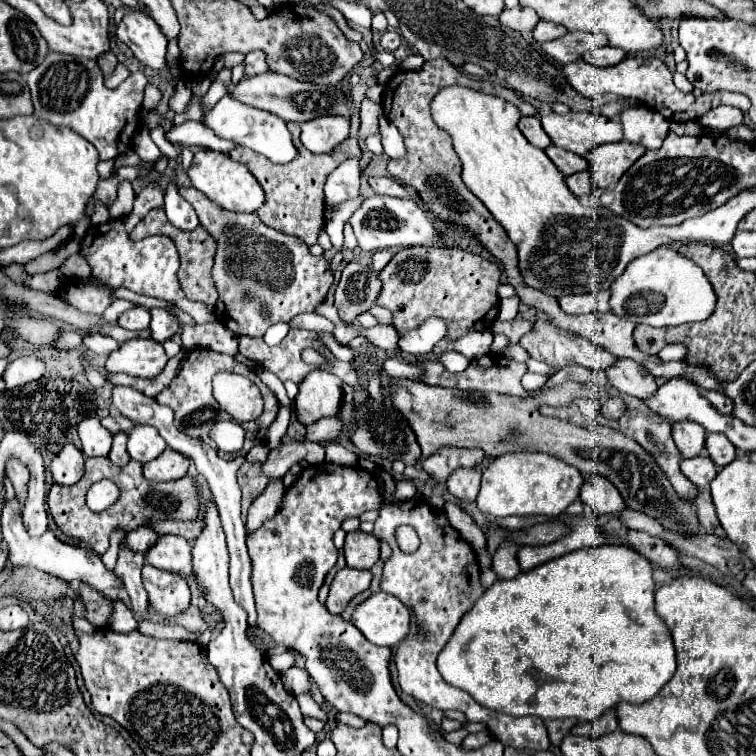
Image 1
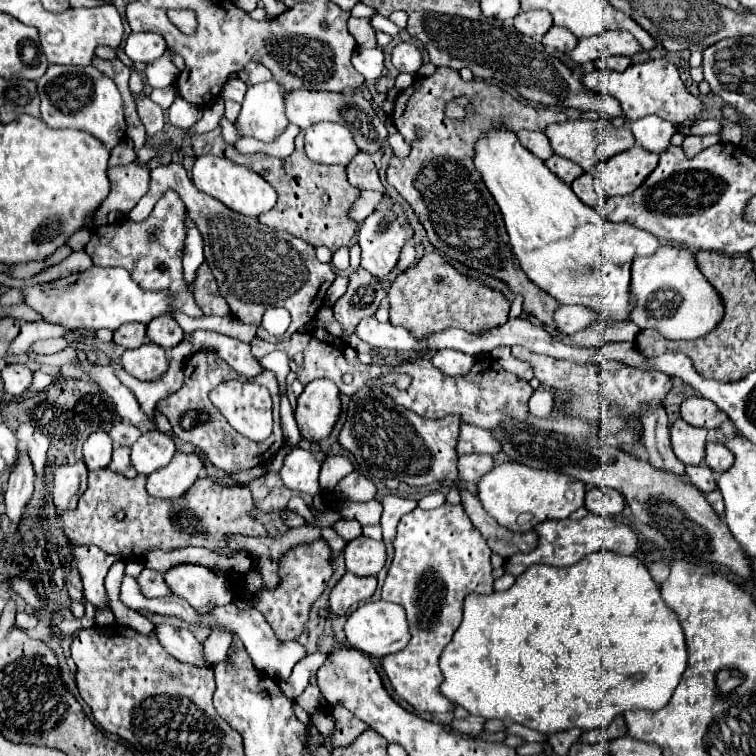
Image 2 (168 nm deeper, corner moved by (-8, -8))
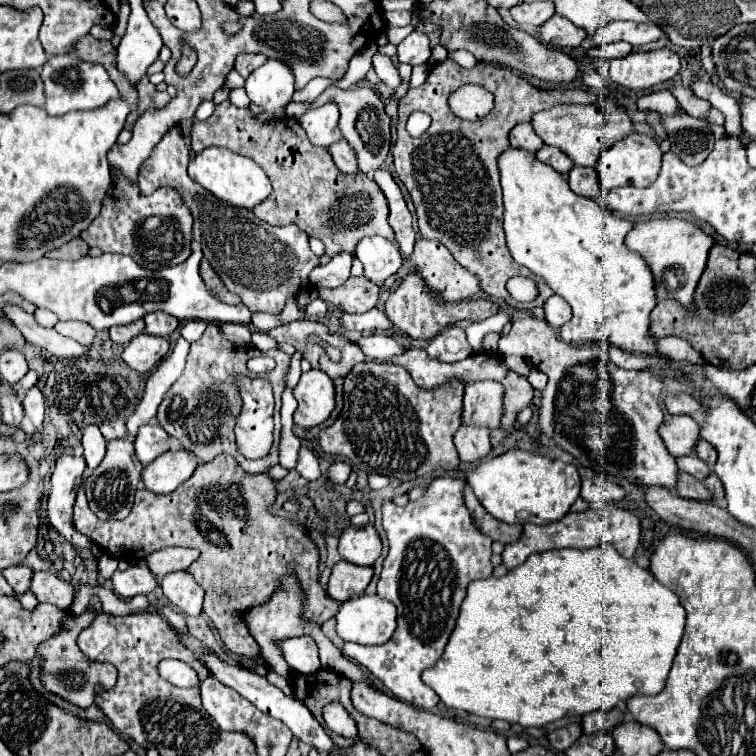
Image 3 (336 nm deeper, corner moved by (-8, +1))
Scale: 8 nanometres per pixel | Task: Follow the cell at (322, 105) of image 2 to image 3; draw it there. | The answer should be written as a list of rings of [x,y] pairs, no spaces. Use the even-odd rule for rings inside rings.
[[[330,86],[312,102],[290,102],[286,106],[286,116],[300,120],[300,116],[304,112],[308,112],[316,106],[322,106],[326,102],[338,104],[338,108],[340,108],[340,130],[342,130],[344,138],[354,146],[356,156],[358,156],[358,166],[364,168],[366,176],[372,176],[372,172],[384,164],[388,150],[390,150],[390,118],[384,110],[384,102],[380,100],[380,96],[372,88],[366,88],[366,86],[364,88],[354,86],[348,90],[342,90],[338,86]],[[358,124],[360,124],[360,132],[356,128]]]

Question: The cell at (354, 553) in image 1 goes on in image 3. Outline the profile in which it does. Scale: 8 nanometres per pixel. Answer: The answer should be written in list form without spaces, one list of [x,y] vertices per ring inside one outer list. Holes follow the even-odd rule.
[[[372,524],[362,526],[362,528],[348,526],[340,536],[338,552],[342,554],[342,558],[346,562],[360,564],[360,566],[372,566],[372,564],[364,564],[364,562],[378,560],[378,556],[382,552],[382,542]]]

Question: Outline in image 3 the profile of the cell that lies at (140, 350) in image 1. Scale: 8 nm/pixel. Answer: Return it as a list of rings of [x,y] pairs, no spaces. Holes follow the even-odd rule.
[[[142,332],[140,336],[132,338],[130,344],[124,348],[122,360],[132,370],[138,370],[138,372],[146,374],[160,364],[160,360],[168,354],[168,350],[170,350],[170,344],[168,344],[166,338],[150,336],[150,334]]]

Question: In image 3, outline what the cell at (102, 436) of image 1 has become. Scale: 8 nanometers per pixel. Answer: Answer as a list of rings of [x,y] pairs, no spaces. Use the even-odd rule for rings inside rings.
[[[88,426],[82,432],[82,446],[84,446],[84,458],[88,464],[88,470],[92,472],[106,454],[106,440],[98,426]]]

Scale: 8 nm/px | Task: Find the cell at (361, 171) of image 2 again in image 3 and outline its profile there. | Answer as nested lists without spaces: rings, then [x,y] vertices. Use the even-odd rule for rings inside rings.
[[[346,140],[336,142],[328,148],[328,152],[334,158],[334,164],[338,166],[338,170],[342,170],[344,174],[356,174],[358,172],[358,162],[356,162],[356,152],[352,150],[352,146],[348,146]]]

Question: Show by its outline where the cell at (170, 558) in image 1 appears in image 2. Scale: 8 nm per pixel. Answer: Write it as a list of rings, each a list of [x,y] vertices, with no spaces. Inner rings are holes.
[[[200,565],[174,567],[164,573],[164,581],[172,595],[184,599],[196,611],[208,607],[210,601],[216,605],[226,605],[232,601],[228,579]]]

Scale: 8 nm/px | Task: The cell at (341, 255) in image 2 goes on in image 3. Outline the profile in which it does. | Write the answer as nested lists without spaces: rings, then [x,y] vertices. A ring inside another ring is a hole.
[[[340,252],[336,256],[332,256],[326,264],[316,266],[314,272],[310,274],[310,282],[316,288],[340,286],[350,276],[350,266],[352,266],[352,254]]]

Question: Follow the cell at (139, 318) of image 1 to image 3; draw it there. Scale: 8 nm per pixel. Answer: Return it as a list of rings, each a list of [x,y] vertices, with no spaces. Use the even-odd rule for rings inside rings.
[[[136,320],[132,324],[124,324],[124,326],[112,326],[110,328],[110,338],[118,344],[128,344],[134,336],[144,332],[144,322]]]

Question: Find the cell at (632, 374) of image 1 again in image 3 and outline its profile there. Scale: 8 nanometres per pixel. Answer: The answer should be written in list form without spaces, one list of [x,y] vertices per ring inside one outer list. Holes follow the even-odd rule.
[[[678,472],[676,478],[676,494],[682,498],[696,498],[696,500],[710,500],[710,492],[704,488],[704,484],[690,474]]]

